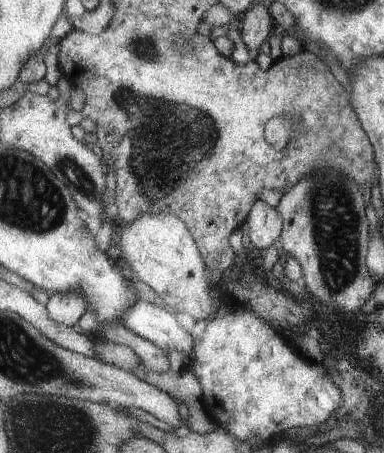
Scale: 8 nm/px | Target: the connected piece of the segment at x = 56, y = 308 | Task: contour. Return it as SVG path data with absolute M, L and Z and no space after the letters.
M50 294L46 296L46 308L52 320L70 328L76 328L78 320L88 312L86 300L74 294Z

